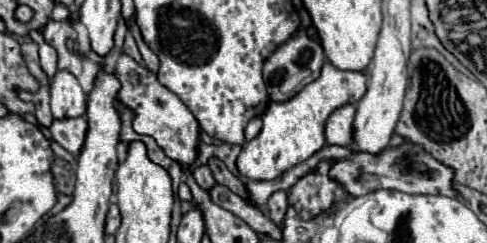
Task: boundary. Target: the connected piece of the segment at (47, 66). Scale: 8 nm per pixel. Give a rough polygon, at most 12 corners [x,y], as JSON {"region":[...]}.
{"region":[[31,33],[39,43],[41,67],[49,77],[57,71],[57,51],[47,45],[43,35]]}

